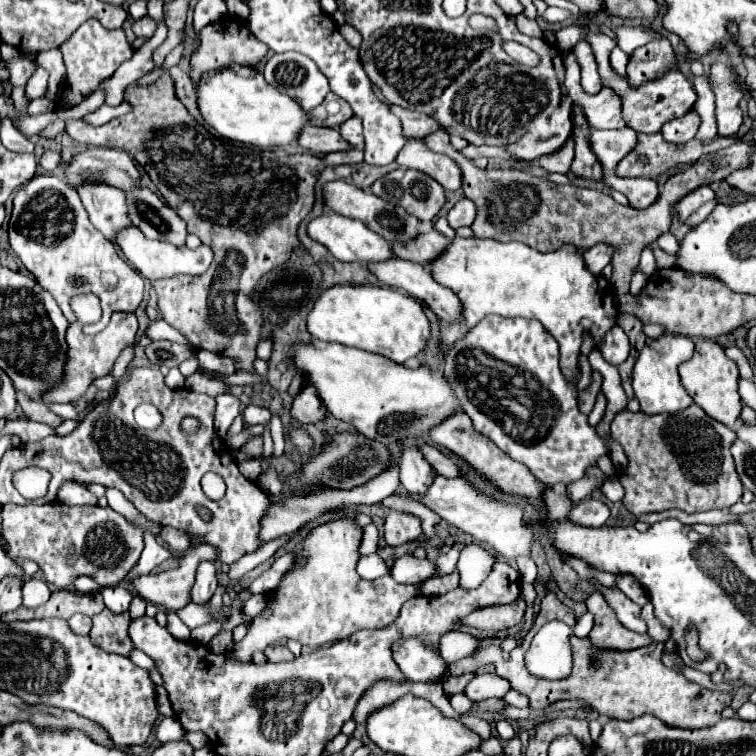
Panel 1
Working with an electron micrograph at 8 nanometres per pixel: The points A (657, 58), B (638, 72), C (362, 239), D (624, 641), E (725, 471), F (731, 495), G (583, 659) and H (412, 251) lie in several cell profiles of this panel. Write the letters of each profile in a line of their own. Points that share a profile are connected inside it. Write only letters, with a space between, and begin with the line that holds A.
A B
C
D
E F
G
H

